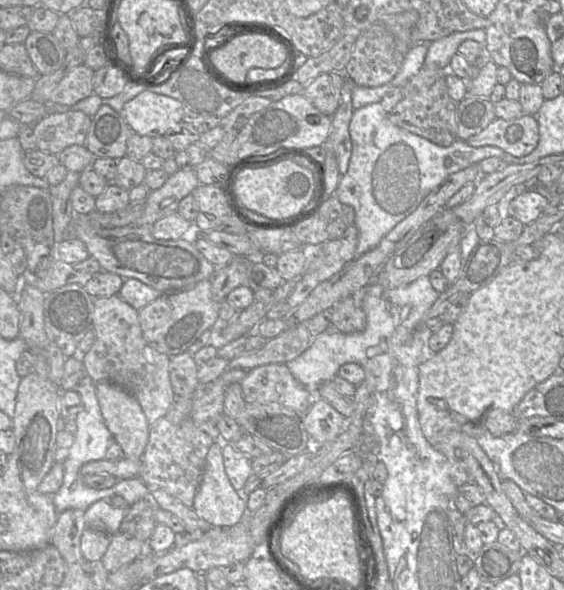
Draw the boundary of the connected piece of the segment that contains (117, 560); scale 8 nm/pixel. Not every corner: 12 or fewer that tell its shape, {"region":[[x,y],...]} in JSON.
{"region":[[119,531],[101,564],[113,573],[136,560],[147,542]]}

